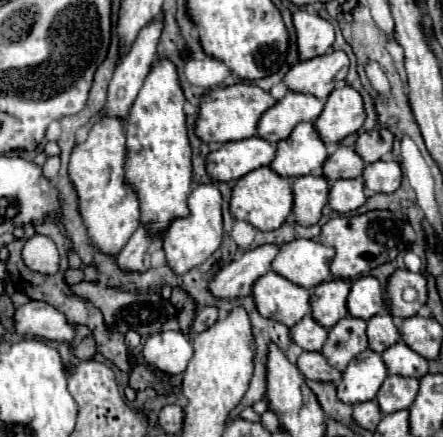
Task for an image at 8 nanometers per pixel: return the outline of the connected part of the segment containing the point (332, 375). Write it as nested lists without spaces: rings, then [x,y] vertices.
[[[302,353],[296,361],[296,367],[306,379],[316,379],[316,381],[330,381],[338,385],[342,381],[342,373],[334,369],[322,353]]]

